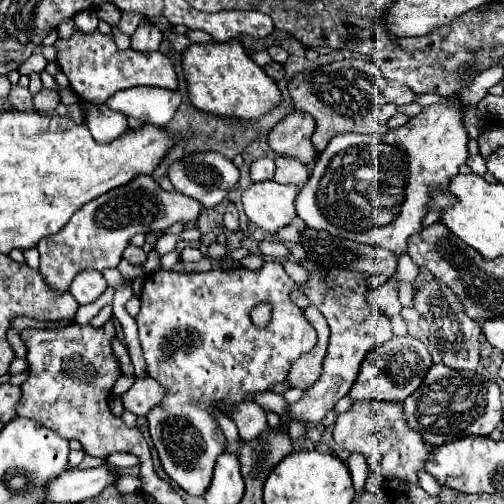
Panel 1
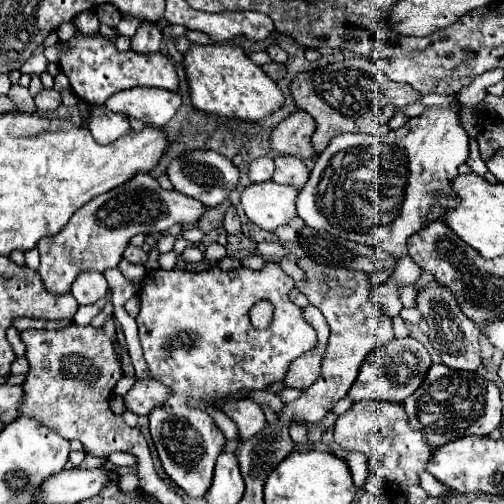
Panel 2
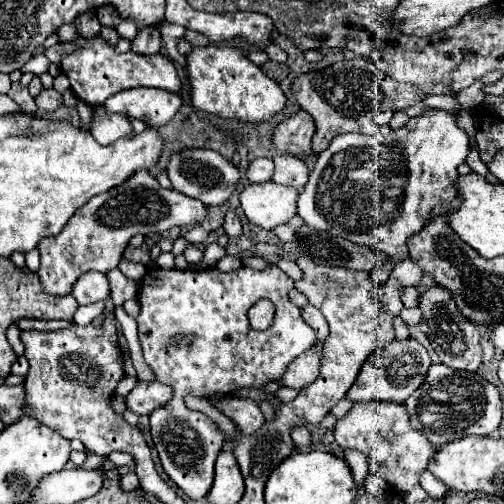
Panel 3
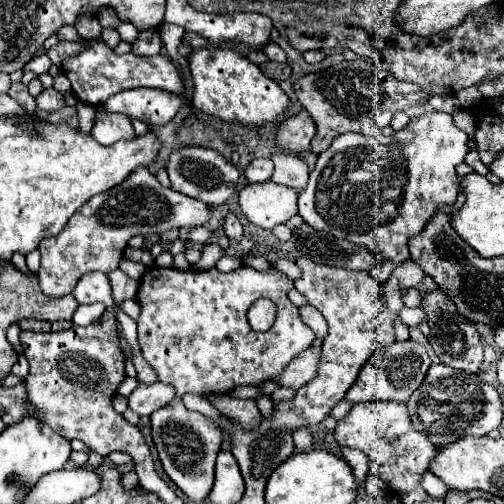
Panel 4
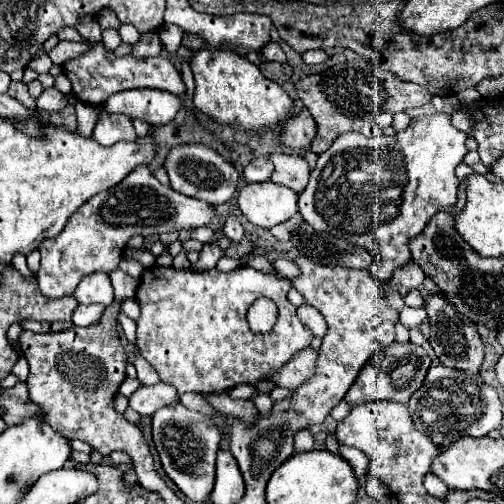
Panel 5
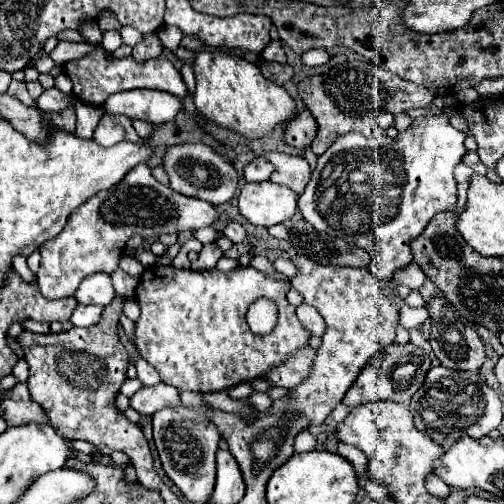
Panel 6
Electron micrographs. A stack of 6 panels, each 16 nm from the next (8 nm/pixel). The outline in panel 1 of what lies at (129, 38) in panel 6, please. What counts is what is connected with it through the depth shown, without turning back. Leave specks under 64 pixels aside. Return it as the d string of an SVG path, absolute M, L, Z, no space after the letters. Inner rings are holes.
M122 12L122 18L120 18L120 30L122 32L126 32L126 34L130 34L132 36L132 32L136 30L136 26L142 22L144 18L140 16L140 14L136 14L136 12Z

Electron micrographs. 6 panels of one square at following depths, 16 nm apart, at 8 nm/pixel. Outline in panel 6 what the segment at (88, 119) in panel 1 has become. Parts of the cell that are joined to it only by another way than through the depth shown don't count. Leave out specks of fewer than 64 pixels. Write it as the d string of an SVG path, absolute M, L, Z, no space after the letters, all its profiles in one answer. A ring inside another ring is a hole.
M104 114L94 130L94 140L100 146L112 146L116 142L128 140L128 142L138 142L138 134L134 132L132 120L128 116L120 114L110 114L110 118Z

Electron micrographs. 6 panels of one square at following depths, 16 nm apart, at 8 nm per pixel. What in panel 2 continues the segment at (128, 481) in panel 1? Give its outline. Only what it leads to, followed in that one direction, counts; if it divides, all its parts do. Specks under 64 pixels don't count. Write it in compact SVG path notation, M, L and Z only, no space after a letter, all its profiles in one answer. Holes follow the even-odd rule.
M124 474L124 476L118 478L118 488L120 488L120 492L124 492L124 494L134 492L134 490L140 488L140 480L138 480L138 476L134 476L134 474Z

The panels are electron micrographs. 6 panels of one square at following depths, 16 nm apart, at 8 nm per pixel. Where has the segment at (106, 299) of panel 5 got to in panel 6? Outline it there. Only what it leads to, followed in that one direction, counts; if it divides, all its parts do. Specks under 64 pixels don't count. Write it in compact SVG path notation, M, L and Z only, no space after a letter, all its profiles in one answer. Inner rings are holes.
M96 274L88 276L80 282L80 288L76 290L74 298L80 304L102 304L108 306L114 300L114 288L108 274Z

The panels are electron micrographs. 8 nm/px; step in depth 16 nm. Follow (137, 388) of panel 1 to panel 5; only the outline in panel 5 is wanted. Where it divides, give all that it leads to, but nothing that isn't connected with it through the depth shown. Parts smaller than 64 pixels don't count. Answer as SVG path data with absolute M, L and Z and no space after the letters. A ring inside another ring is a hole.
M162 382L152 384L152 386L142 384L128 400L130 400L132 410L136 410L138 414L150 416L152 412L176 402L176 388Z

